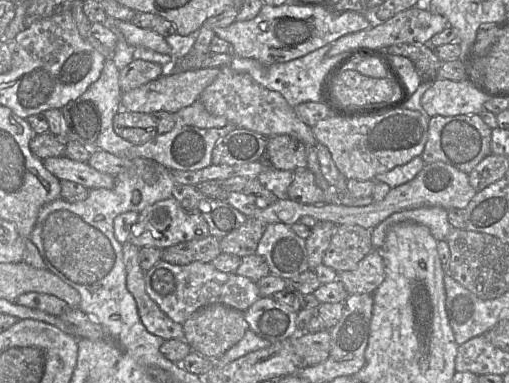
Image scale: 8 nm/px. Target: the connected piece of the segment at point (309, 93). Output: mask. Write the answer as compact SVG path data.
M330 43L307 55L286 62L263 64L252 58L233 55L230 66L239 73L249 74L256 82L267 89L279 92L293 108L303 102L319 101L319 85L324 75L342 56L328 56Z

